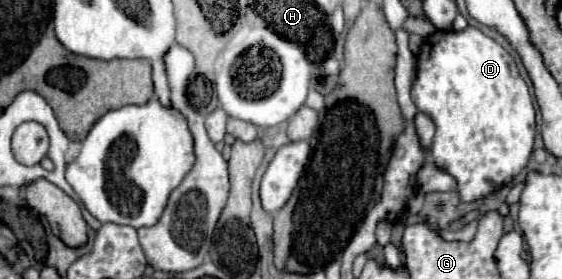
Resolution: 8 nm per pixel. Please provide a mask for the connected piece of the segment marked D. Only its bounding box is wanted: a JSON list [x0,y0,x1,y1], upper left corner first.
[411,29,535,203]

